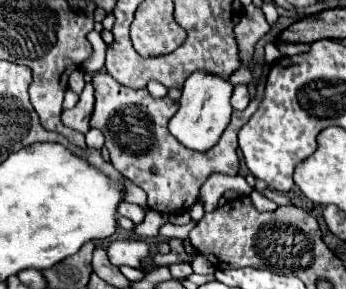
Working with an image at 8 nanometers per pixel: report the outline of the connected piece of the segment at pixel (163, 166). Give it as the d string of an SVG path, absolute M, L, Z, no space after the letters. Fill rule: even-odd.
M99 71L93 75L93 87L95 87L95 111L91 117L91 127L97 127L103 131L105 135L105 147L109 149L111 155L111 165L131 183L135 183L137 187L141 187L147 193L147 203L153 211L159 213L177 213L177 211L187 211L191 209L197 199L199 199L199 189L205 183L205 179L211 173L225 173L225 175L237 175L239 173L239 155L237 155L237 133L239 129L251 119L251 115L257 111L257 99L253 99L249 103L249 107L245 111L235 111L231 115L231 123L227 125L227 129L223 131L221 139L217 145L213 145L209 151L191 151L187 147L183 147L167 129L169 119L175 115L175 111L179 109L179 101L173 101L169 95L155 99L149 95L147 89L131 89L131 87L123 87L121 83L117 83L107 71ZM155 167L157 173L149 173L149 169Z

